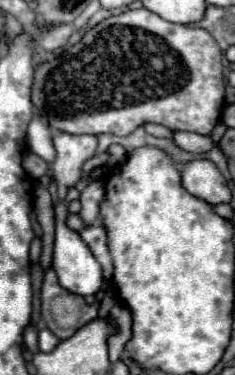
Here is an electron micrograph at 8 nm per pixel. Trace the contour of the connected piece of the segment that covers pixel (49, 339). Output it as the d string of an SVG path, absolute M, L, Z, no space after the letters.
M42 329L42 331L40 331L38 345L40 345L40 351L42 351L42 353L50 353L50 351L58 345L58 337L56 337L50 329Z

